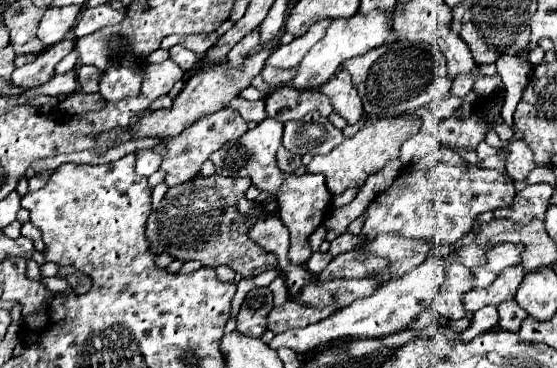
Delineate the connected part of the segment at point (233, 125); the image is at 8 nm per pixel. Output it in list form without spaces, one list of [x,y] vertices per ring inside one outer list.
[[[223,108],[199,122],[195,122],[193,126],[189,126],[187,130],[183,130],[183,134],[175,136],[175,138],[165,138],[167,140],[167,156],[163,158],[161,170],[167,172],[167,186],[177,186],[183,182],[189,182],[191,178],[195,178],[199,174],[201,164],[209,158],[209,154],[213,154],[215,150],[219,150],[223,144],[241,138],[247,132],[247,122],[233,110]]]

